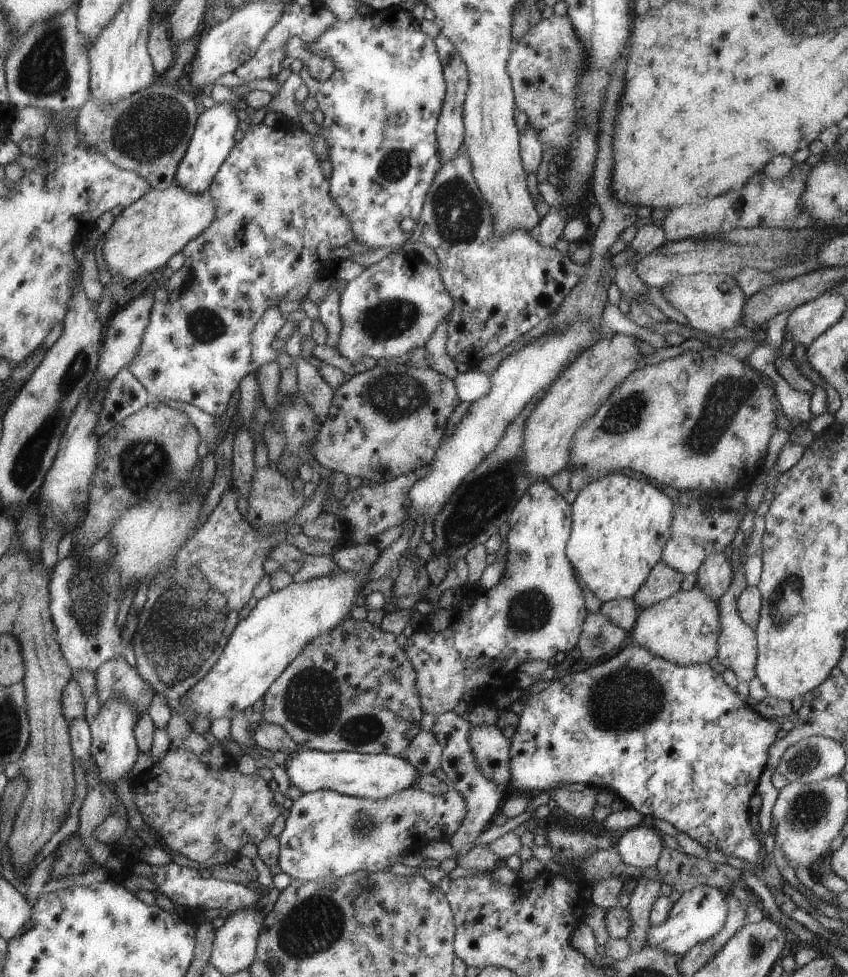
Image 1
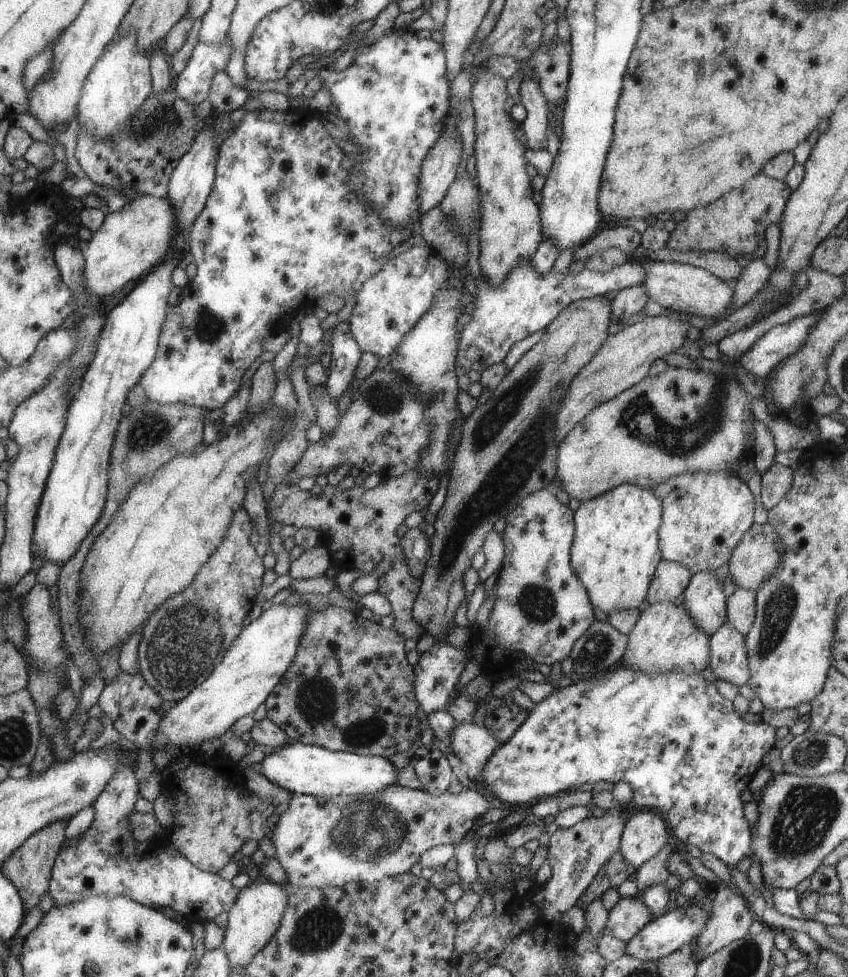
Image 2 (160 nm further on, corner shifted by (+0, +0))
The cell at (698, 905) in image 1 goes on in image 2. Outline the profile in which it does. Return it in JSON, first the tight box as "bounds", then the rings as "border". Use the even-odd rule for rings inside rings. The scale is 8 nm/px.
{"bounds":[625,900,709,961],"border":[[[695,900],[693,904],[658,915],[626,943],[625,954],[643,961],[655,961],[671,952],[686,949],[694,936],[706,926],[709,912],[703,910]]]}

